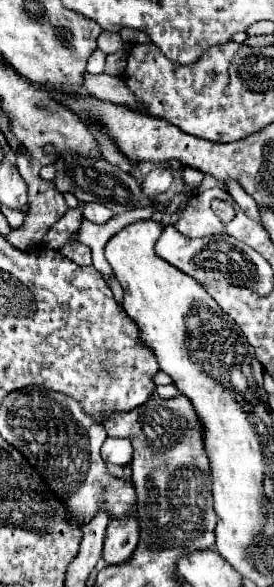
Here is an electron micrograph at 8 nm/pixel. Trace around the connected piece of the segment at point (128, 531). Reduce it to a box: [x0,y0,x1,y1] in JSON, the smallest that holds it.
[103,513,139,565]

